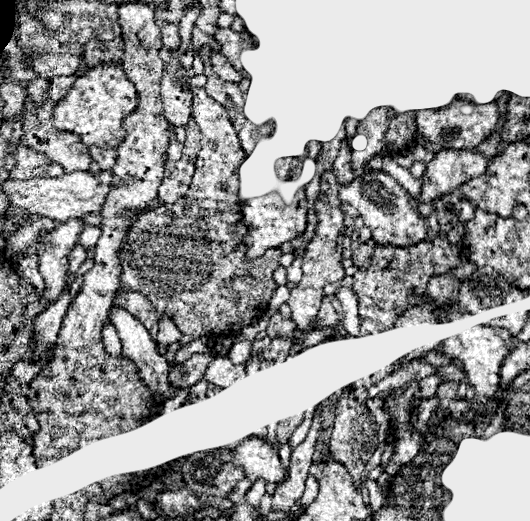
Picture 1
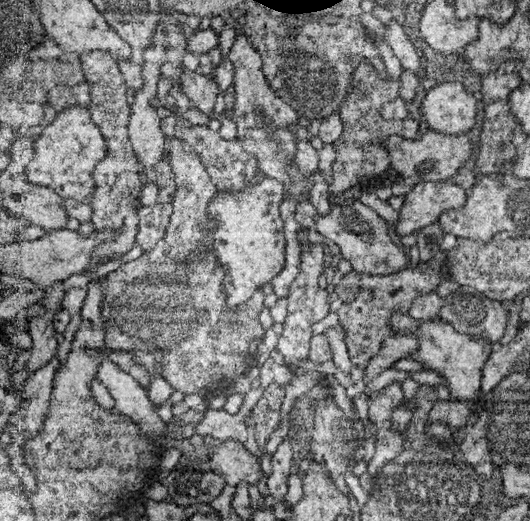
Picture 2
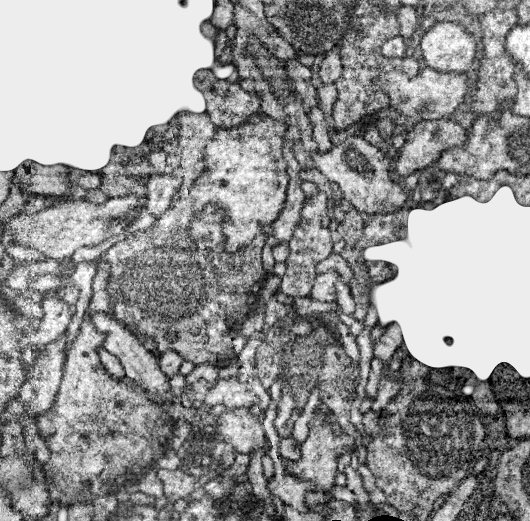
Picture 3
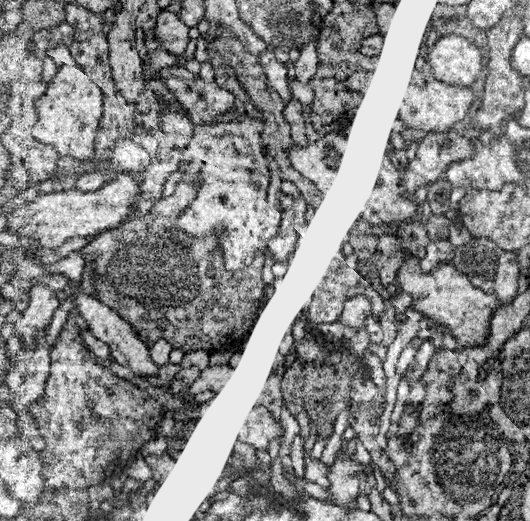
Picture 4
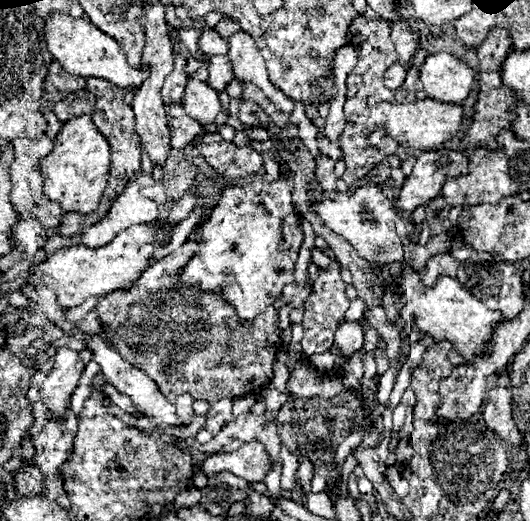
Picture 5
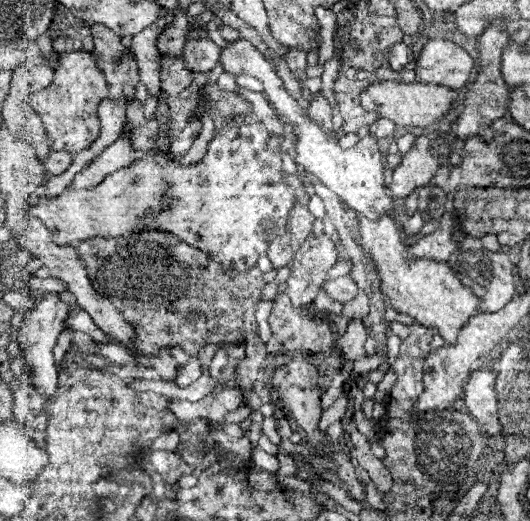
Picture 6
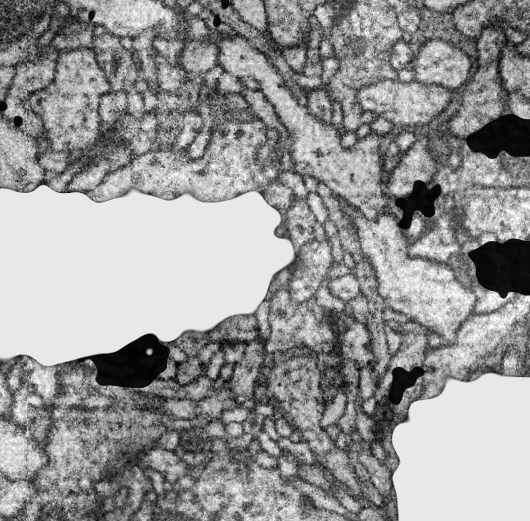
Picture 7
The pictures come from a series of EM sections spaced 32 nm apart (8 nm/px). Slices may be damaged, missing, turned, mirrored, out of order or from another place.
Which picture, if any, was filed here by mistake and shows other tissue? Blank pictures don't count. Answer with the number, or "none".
none

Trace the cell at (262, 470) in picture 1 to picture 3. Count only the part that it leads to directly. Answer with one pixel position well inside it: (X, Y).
(239, 427)

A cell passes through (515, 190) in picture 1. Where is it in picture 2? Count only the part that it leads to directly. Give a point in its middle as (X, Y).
(499, 203)

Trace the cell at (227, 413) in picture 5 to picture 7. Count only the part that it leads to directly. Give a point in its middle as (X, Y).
(205, 355)

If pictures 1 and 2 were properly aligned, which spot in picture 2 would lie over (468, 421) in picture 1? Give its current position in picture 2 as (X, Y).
(452, 423)

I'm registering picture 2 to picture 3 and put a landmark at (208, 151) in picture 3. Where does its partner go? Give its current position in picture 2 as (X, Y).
(206, 209)

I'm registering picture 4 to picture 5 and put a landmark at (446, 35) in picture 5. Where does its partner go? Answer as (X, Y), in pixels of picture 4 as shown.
(456, 18)

